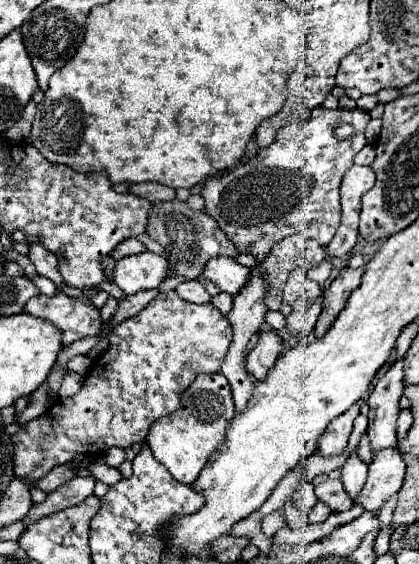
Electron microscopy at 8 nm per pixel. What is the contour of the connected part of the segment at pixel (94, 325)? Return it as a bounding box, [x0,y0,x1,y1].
[23,291,101,345]

